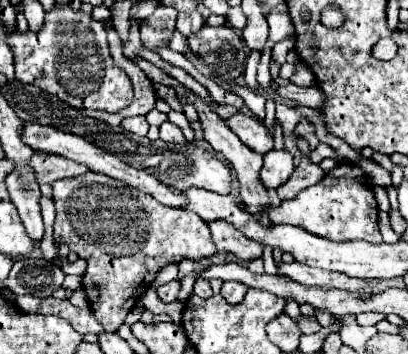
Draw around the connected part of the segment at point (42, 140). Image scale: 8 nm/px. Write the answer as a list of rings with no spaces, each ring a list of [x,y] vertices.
[[[26,123],[24,127],[24,141],[28,141],[28,145],[36,151],[44,151],[44,153],[54,153],[54,155],[62,155],[66,159],[72,159],[76,163],[82,163],[86,165],[90,171],[98,171],[98,173],[104,173],[112,179],[118,179],[118,181],[124,181],[126,185],[130,187],[136,187],[148,195],[152,195],[156,201],[160,201],[162,205],[168,205],[168,207],[184,207],[184,197],[178,193],[178,191],[172,191],[168,185],[156,181],[152,175],[144,173],[144,171],[138,171],[130,165],[126,165],[124,161],[120,161],[116,155],[112,155],[110,151],[104,151],[96,145],[92,145],[90,141],[86,141],[84,137],[78,137],[74,133],[64,133],[64,131],[58,131],[54,127],[46,127],[46,125],[38,125],[38,123]]]

